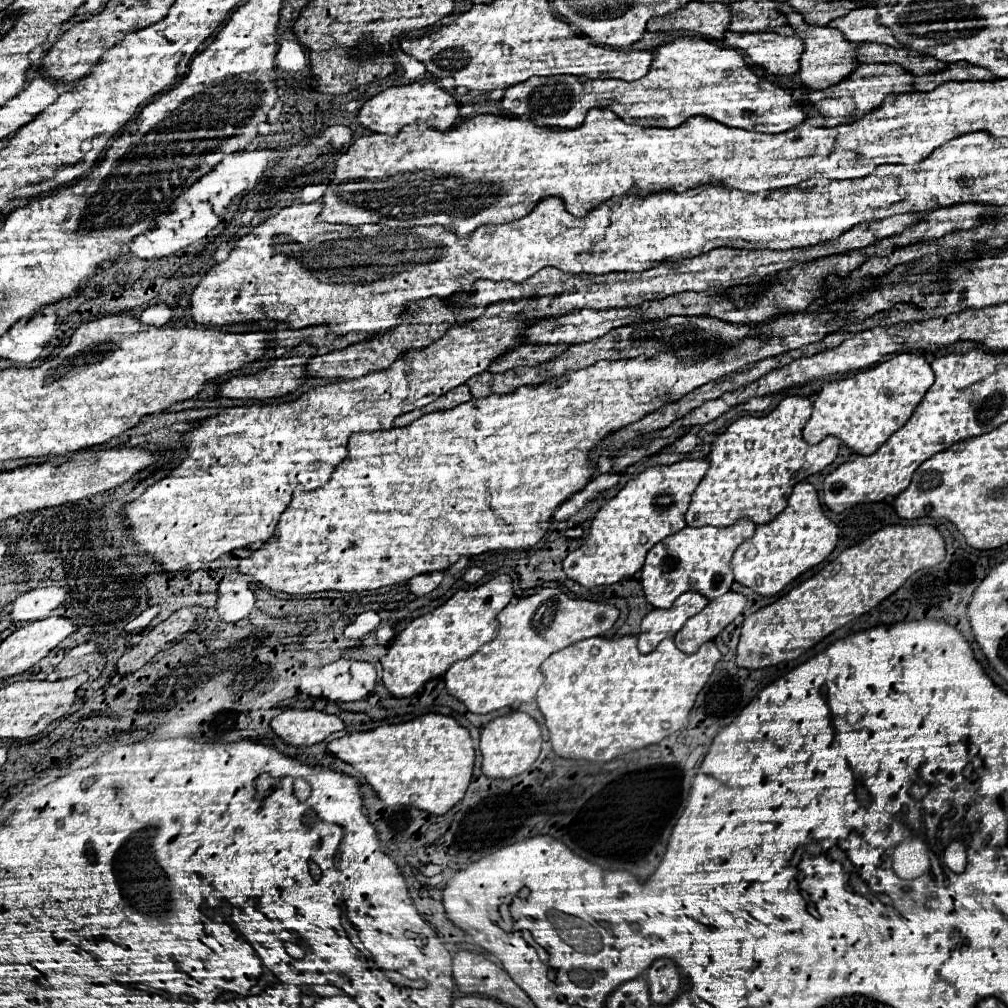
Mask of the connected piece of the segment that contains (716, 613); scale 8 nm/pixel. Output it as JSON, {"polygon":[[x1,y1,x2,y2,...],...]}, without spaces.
{"polygon":[[726,592,720,598,708,602,708,606,692,616,684,628,674,636,678,650,684,654,694,654,704,642,714,640,744,608,746,596,736,592]]}

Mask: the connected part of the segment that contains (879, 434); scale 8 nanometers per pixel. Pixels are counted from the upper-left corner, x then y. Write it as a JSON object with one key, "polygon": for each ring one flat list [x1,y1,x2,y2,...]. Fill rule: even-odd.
{"polygon":[[898,354,862,372,826,382,814,402,814,412,806,422,802,436,808,444,818,444,826,436,836,436,856,454,874,454,920,404,934,382,930,364,918,354]]}

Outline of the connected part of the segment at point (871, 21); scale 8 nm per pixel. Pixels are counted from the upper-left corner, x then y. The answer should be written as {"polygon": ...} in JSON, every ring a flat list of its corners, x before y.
{"polygon":[[874,6,858,8,846,14,846,18,838,18,830,22,830,26,842,30,846,40,852,40,856,44,878,42,878,44,888,44,894,48,904,48,904,44,898,44,894,36,890,36,890,30,878,20,878,12]]}

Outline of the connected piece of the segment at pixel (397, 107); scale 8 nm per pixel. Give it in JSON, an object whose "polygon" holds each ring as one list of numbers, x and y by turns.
{"polygon":[[422,78,408,86,392,86,392,88,386,88,384,92,376,94,362,106,358,120,368,130,378,132,378,134,388,134,388,136,396,136,404,126,418,124,418,122,434,122,436,128,446,130,446,128,454,128,454,124,458,124,460,104,452,92,446,92,430,78,428,80]]}

